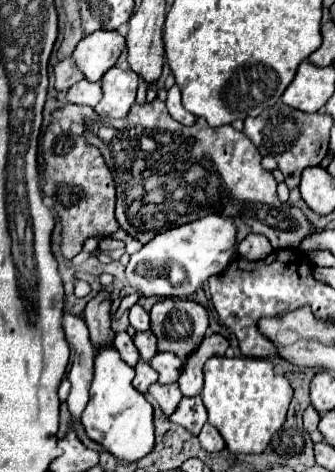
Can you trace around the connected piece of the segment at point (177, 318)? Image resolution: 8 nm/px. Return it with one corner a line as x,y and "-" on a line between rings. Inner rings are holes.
164,299
158,301
152,311
152,333
158,337
158,351
170,351
178,357
188,357
204,339
208,329
208,311
196,301
182,301
182,299

